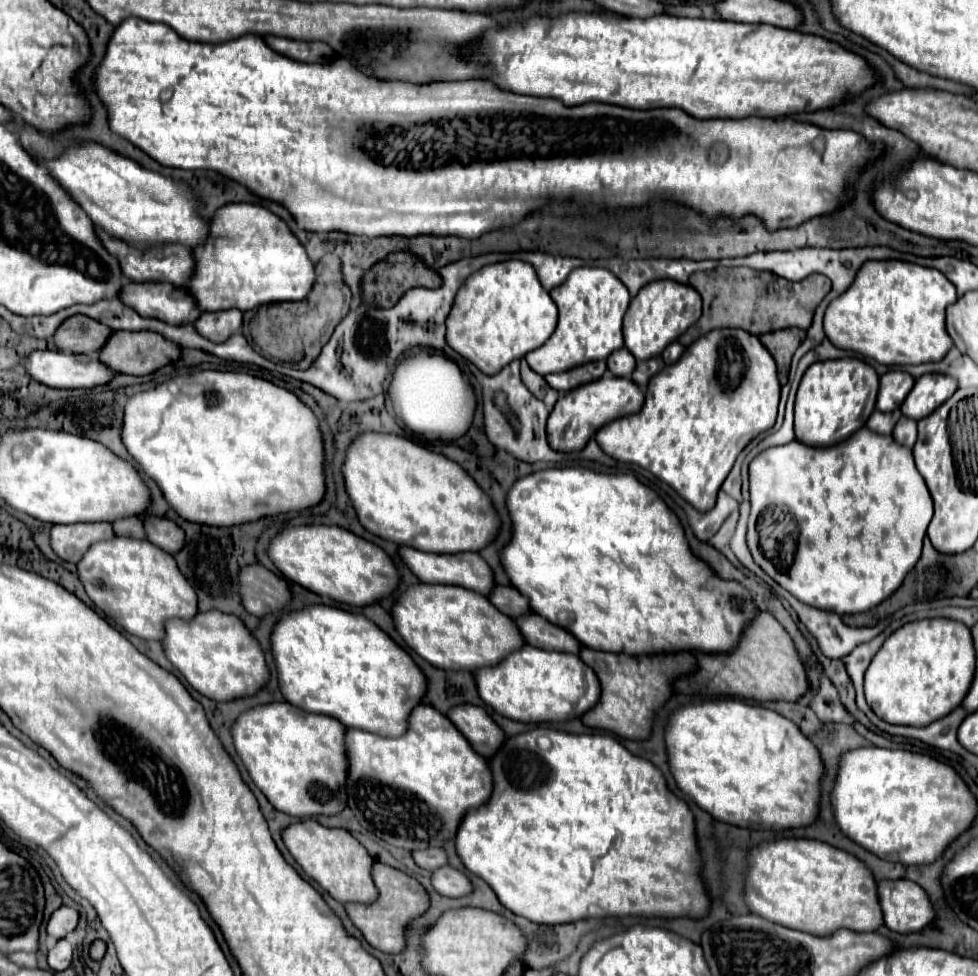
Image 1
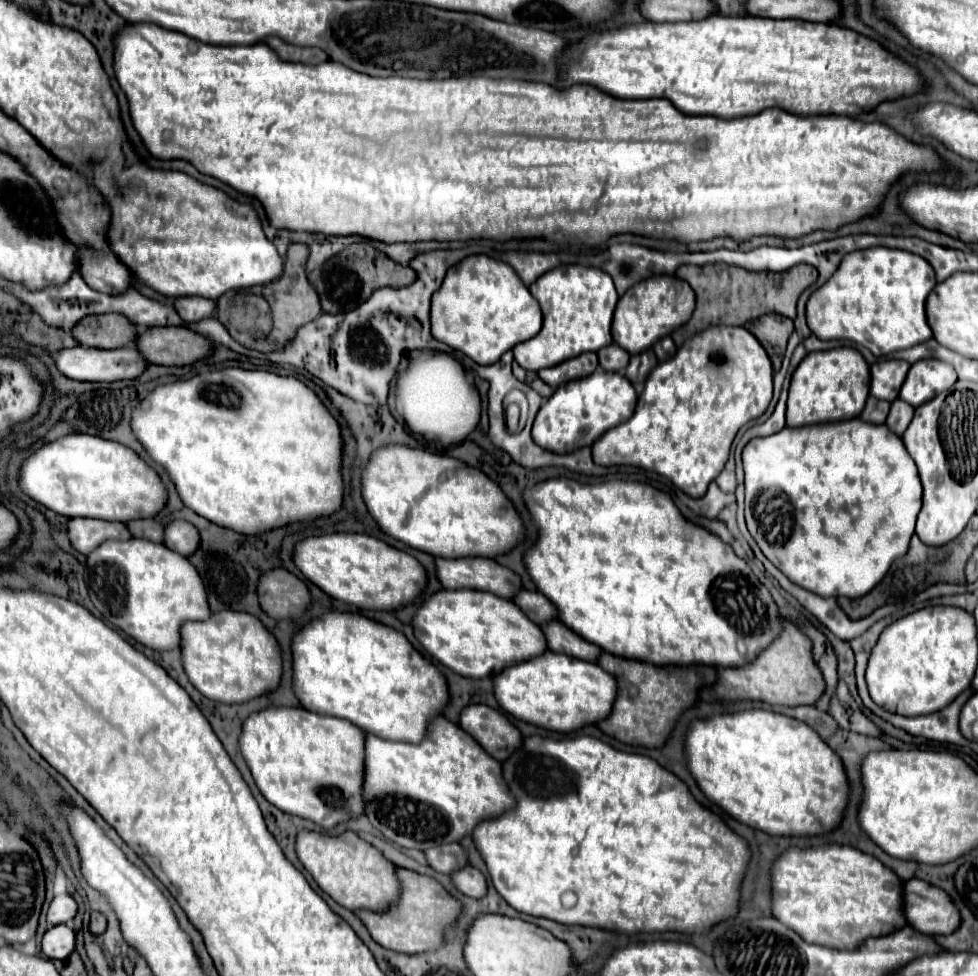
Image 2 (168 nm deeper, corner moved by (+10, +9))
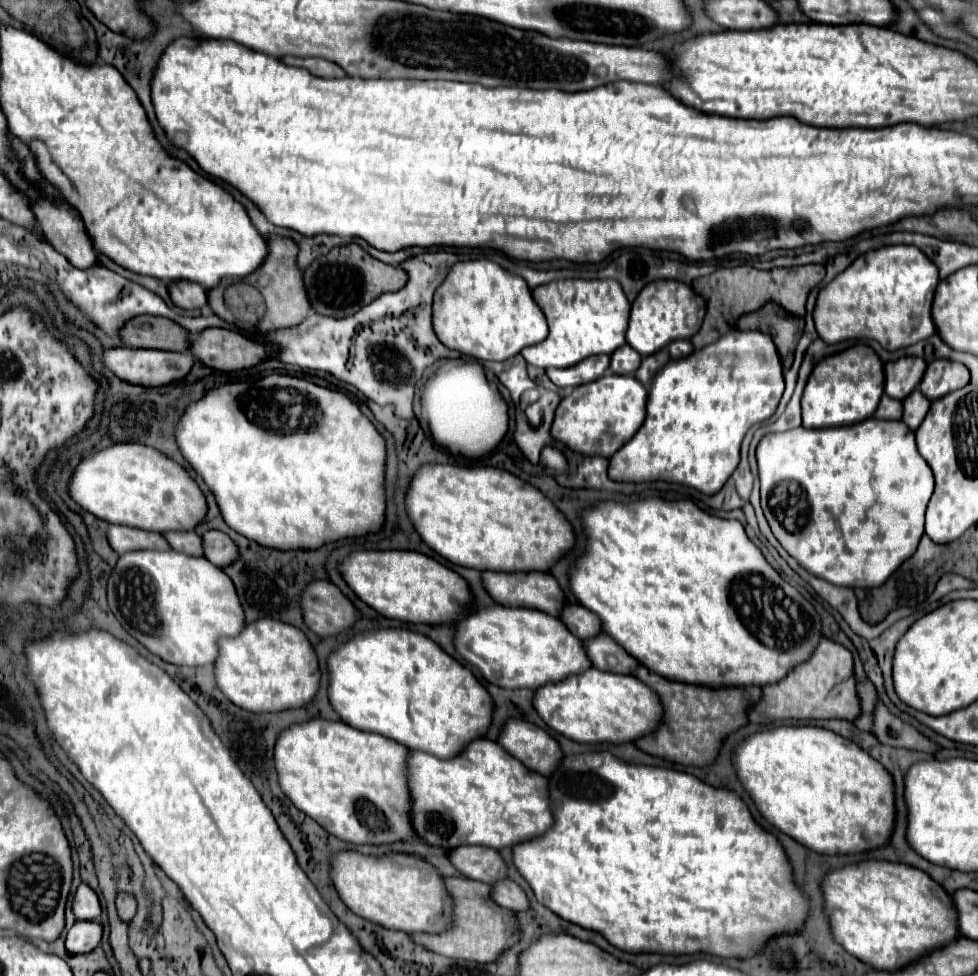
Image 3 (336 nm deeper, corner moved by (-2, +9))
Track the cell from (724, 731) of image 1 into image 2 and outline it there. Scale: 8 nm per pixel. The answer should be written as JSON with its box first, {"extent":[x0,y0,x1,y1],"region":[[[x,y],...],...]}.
{"extent":[684,709,848,835],"region":[[[744,709],[744,711],[736,711],[736,713],[722,713],[722,715],[712,715],[708,719],[694,719],[686,731],[686,739],[684,739],[684,757],[686,757],[686,765],[690,775],[694,777],[696,785],[702,789],[702,793],[716,803],[718,807],[722,807],[730,817],[734,817],[736,821],[760,829],[764,833],[770,835],[818,835],[818,833],[826,833],[832,831],[838,821],[842,819],[846,801],[848,801],[848,783],[846,783],[846,773],[840,765],[840,759],[836,757],[836,753],[832,753],[832,749],[828,749],[828,745],[824,745],[824,741],[802,721],[796,721],[792,717],[768,711],[768,709]]]}

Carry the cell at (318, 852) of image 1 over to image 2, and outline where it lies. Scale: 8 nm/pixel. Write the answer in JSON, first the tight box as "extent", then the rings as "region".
{"extent":[296,829,398,911],"region":[[[302,829],[296,835],[296,855],[306,871],[314,877],[318,887],[326,891],[338,905],[354,909],[382,911],[398,895],[398,881],[394,875],[394,865],[384,859],[384,855],[362,841],[356,833],[344,831],[342,835],[330,837],[318,831]]]}

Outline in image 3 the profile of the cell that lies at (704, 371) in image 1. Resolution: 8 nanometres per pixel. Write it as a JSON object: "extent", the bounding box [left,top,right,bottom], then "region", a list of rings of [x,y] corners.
{"extent":[608,331,784,495],"region":[[[730,331],[716,343],[694,351],[690,357],[670,361],[654,379],[648,403],[646,419],[638,433],[610,457],[608,475],[618,483],[646,483],[668,481],[688,485],[706,495],[714,495],[728,481],[740,461],[740,443],[746,431],[770,419],[782,399],[784,377],[782,361],[774,341],[760,331]]]}

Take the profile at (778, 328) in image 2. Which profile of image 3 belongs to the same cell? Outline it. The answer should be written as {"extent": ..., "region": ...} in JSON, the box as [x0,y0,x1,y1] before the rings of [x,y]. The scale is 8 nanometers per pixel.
{"extent":[736,303,804,369],"region":[[[766,303],[762,309],[742,315],[736,323],[738,329],[758,329],[772,337],[782,357],[784,369],[790,369],[794,359],[794,349],[804,331],[804,319],[788,313],[776,303]]]}

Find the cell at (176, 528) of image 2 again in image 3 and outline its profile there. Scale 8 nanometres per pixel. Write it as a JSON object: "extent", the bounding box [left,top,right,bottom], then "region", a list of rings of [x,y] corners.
{"extent":[202,531,240,567],"region":[[[208,531],[202,539],[204,539],[204,555],[216,567],[226,567],[232,565],[236,559],[240,559],[240,549],[226,533]]]}

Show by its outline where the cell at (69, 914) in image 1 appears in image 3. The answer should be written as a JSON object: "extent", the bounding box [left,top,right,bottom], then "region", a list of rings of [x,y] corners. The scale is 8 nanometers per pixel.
{"extent":[72,883,102,919],"region":[[[80,883],[76,895],[74,895],[74,903],[72,903],[72,911],[76,915],[76,919],[98,919],[102,913],[98,895],[94,893],[94,889],[86,883]]]}

